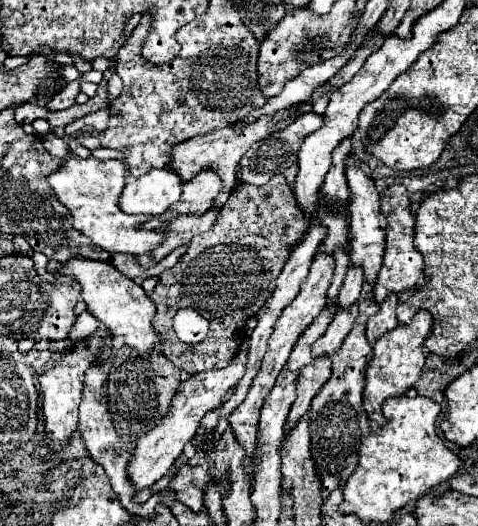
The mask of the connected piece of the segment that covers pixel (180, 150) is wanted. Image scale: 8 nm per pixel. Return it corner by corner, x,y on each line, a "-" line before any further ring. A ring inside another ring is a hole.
278,111
276,115
272,117
262,117
262,119
256,119
254,123
246,125
246,127
224,127
224,129
216,129
212,133
206,133
206,135
198,135
194,139
188,139
186,143
180,143
178,147
174,147
174,153
172,153
172,163
170,167
184,179
184,181
190,181
198,171
206,169
206,167
212,167
214,171
218,171
220,179
222,179
223,190
219,193
218,197
214,201
212,207
222,207
236,183
236,167
242,159
242,155
248,151
250,145
254,145
258,139
264,139
266,135
274,133
278,129
278,123
282,123
284,119
290,117
290,111

